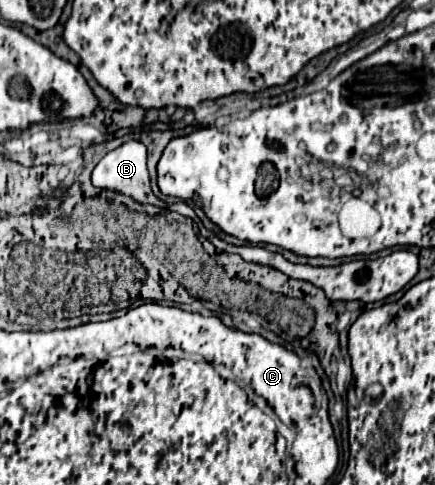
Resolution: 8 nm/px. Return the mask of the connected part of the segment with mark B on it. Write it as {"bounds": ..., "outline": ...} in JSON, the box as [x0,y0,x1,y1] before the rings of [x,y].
{"bounds":[93,141,163,207],"outline":[[[127,141],[121,147],[109,151],[99,165],[93,171],[93,185],[99,189],[107,189],[107,191],[115,191],[121,195],[131,197],[137,203],[151,203],[157,207],[163,207],[161,201],[151,193],[151,185],[149,185],[149,173],[147,173],[147,149],[143,143],[139,141]]]}

